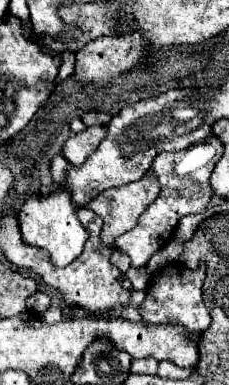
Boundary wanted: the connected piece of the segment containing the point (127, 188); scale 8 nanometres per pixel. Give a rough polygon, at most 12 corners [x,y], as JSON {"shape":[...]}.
{"shape":[[145,173],[131,185],[105,189],[87,207],[103,219],[101,239],[129,231],[159,195]]}

